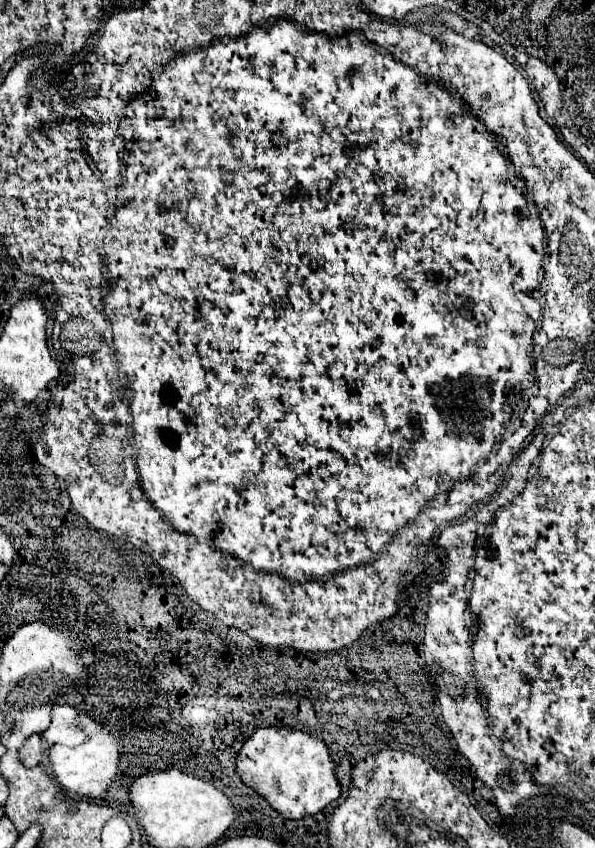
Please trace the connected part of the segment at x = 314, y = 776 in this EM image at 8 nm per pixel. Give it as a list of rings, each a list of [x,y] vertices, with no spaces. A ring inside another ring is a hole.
[[[268,726],[256,730],[244,742],[236,760],[236,770],[242,782],[252,786],[270,802],[272,808],[292,820],[316,814],[340,796],[340,782],[334,772],[334,760],[328,744],[290,726]]]

